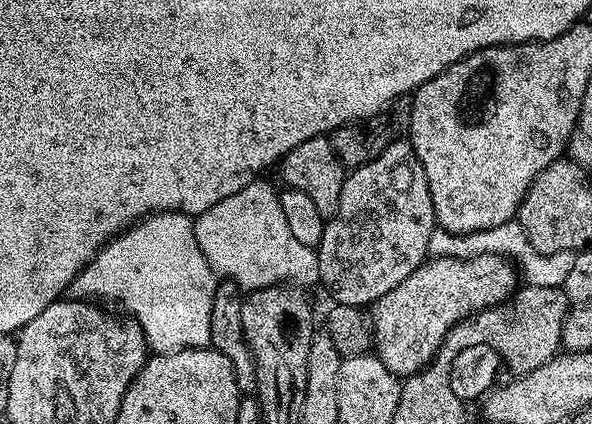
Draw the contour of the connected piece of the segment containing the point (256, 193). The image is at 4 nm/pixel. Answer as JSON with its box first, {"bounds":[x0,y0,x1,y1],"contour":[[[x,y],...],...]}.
{"bounds":[193,178,319,294],"contour":[[[259,178],[244,186],[244,190],[224,198],[224,202],[216,202],[212,210],[204,210],[199,216],[193,217],[196,242],[200,242],[200,250],[204,258],[208,258],[208,266],[212,266],[215,277],[236,282],[243,293],[249,294],[279,282],[289,282],[295,286],[319,283],[318,253],[302,245],[291,233],[284,219],[284,210],[280,210],[278,193],[279,189],[273,188],[266,178]]]}

